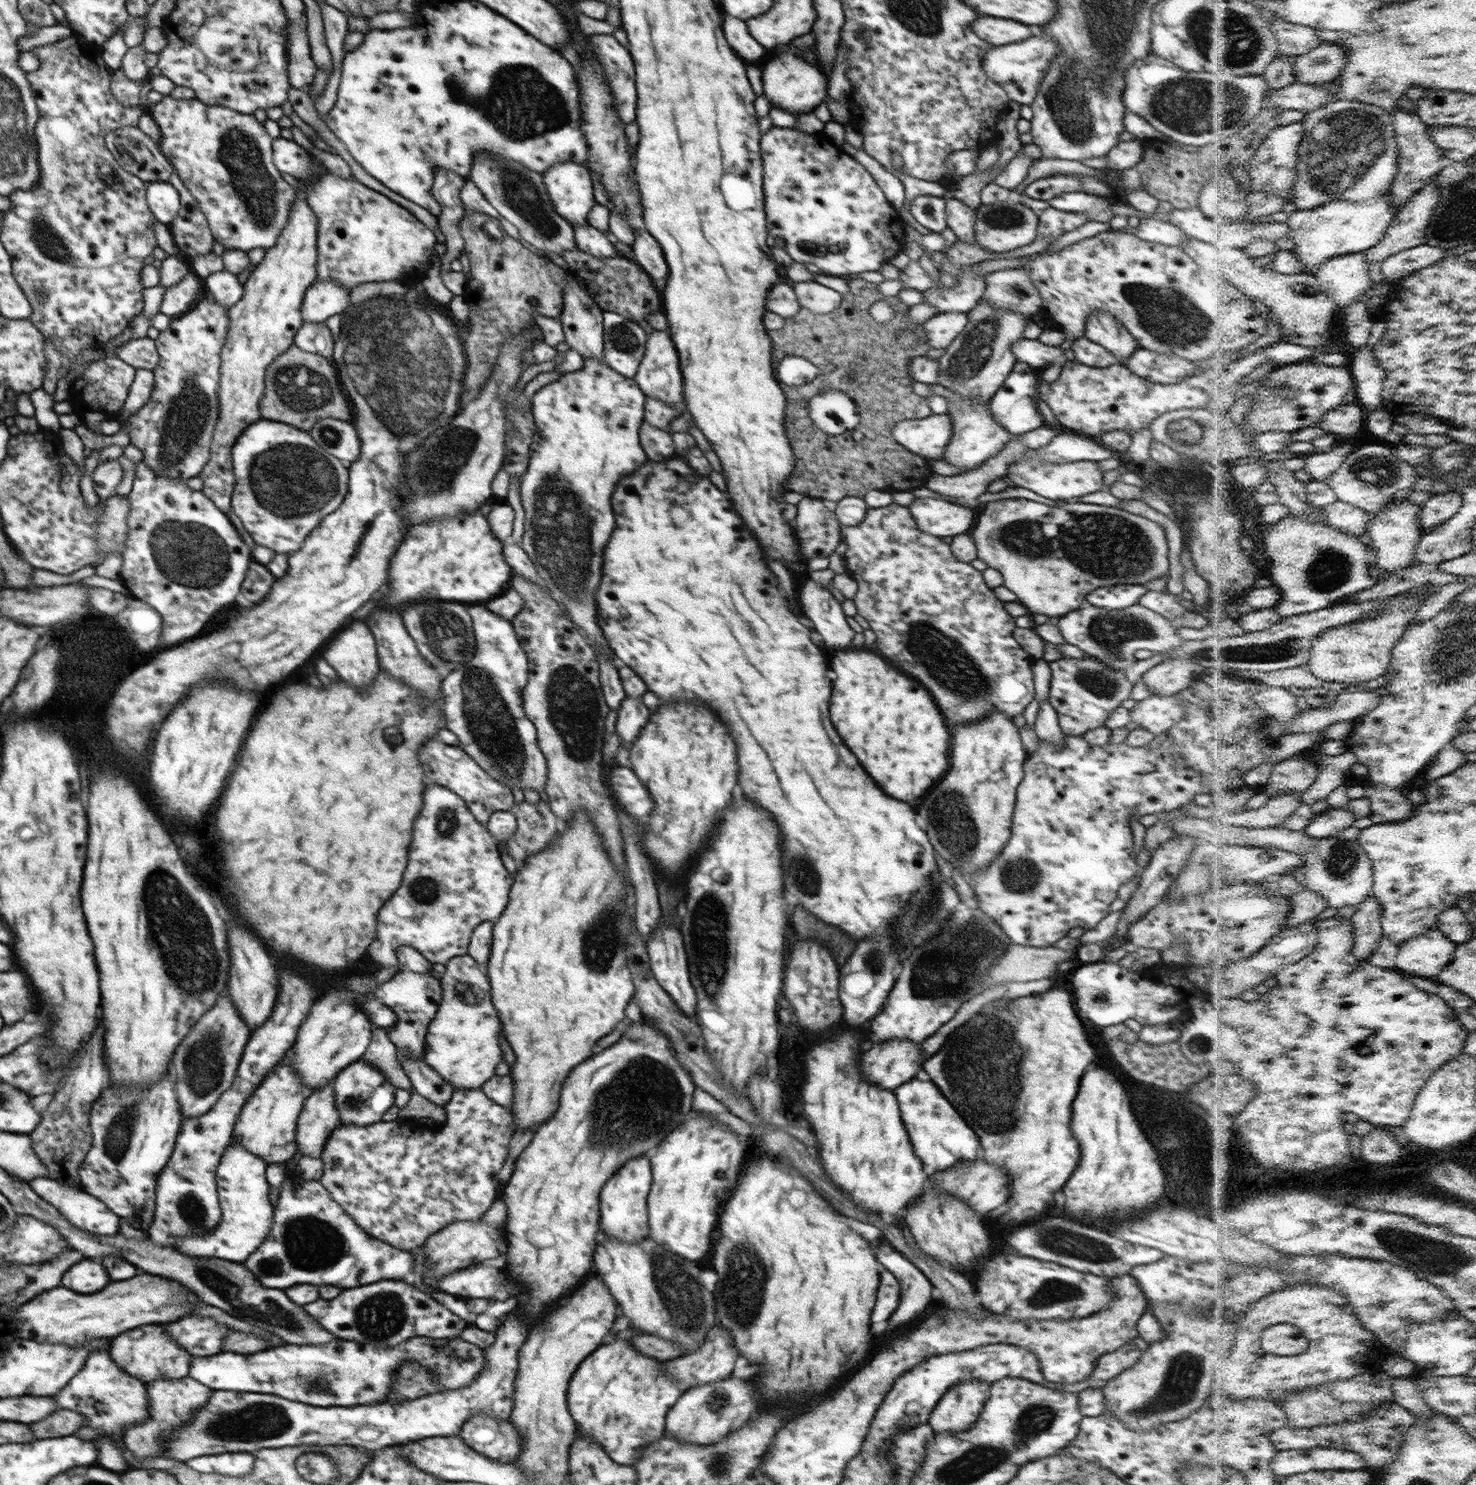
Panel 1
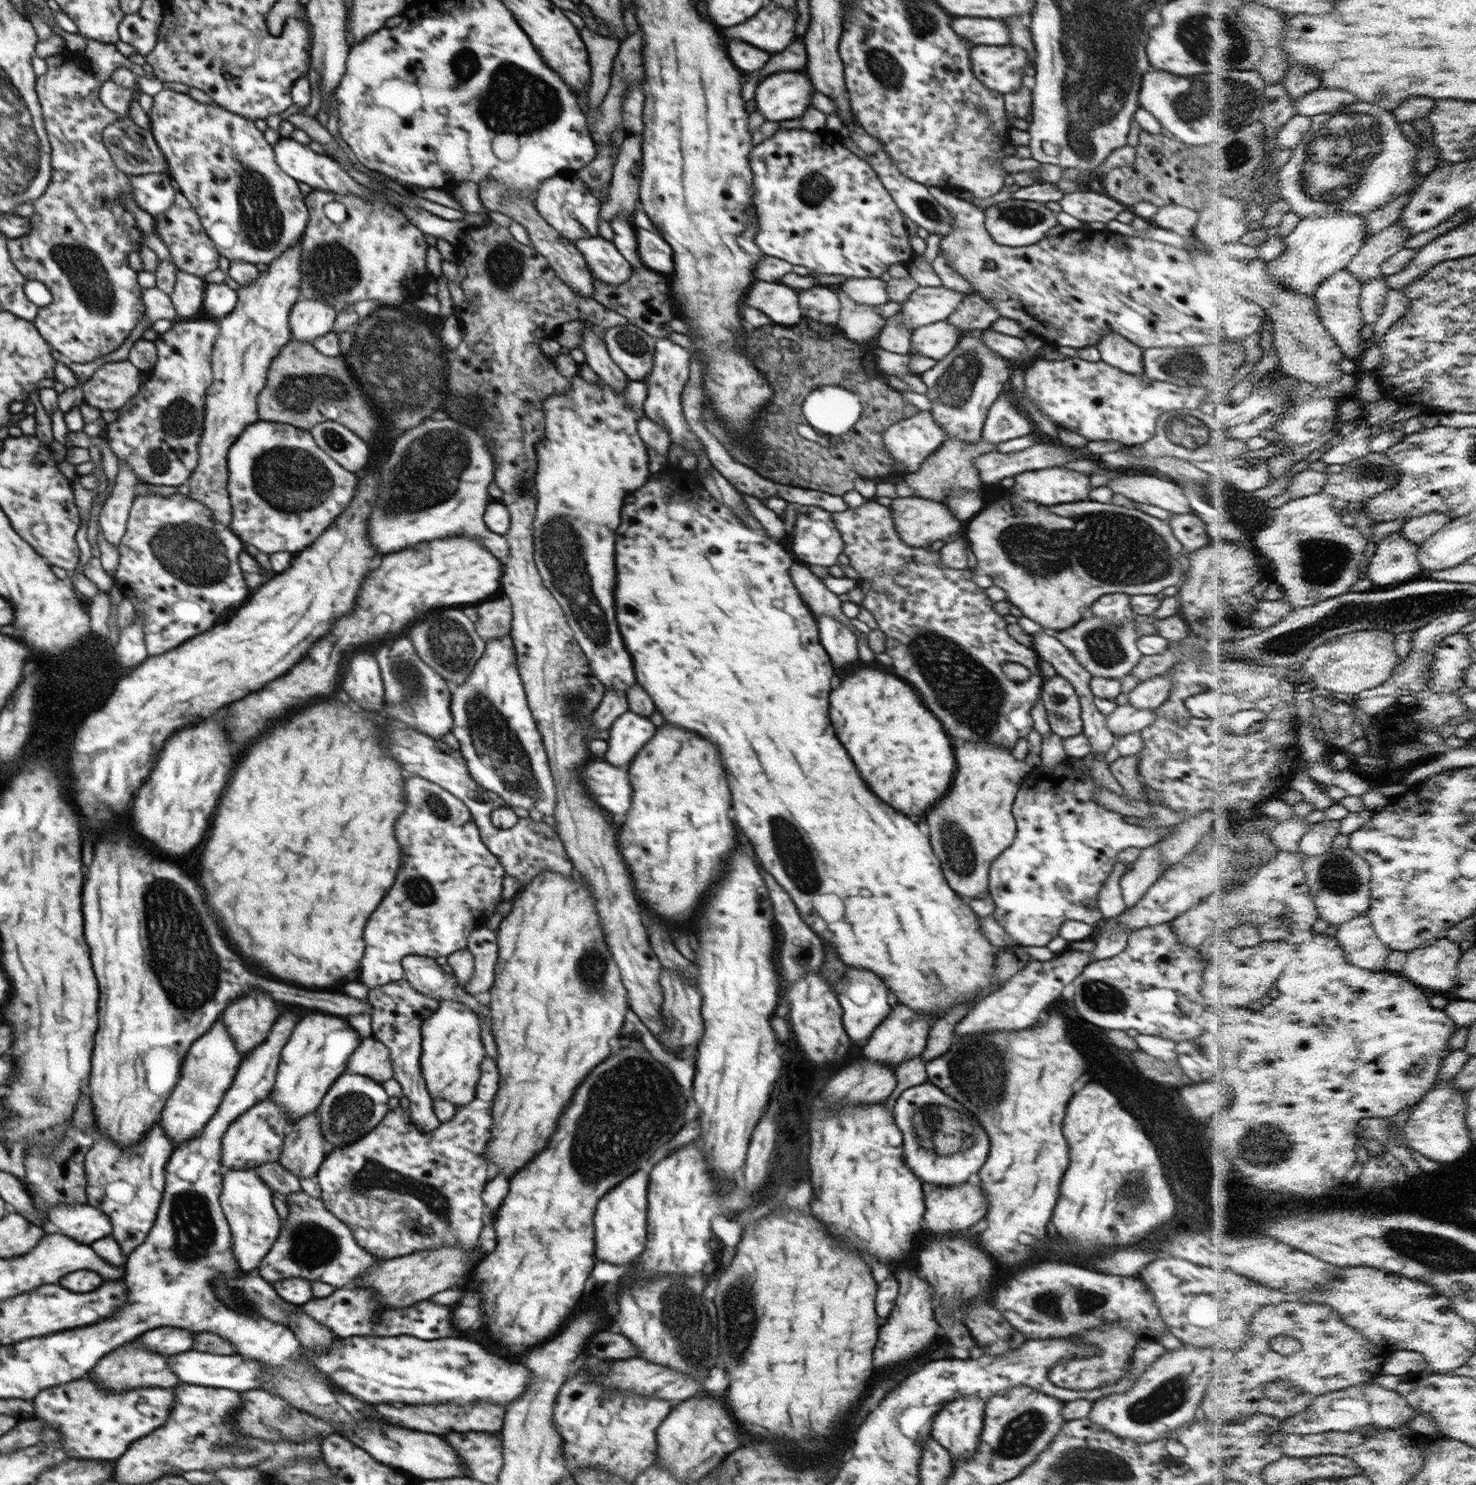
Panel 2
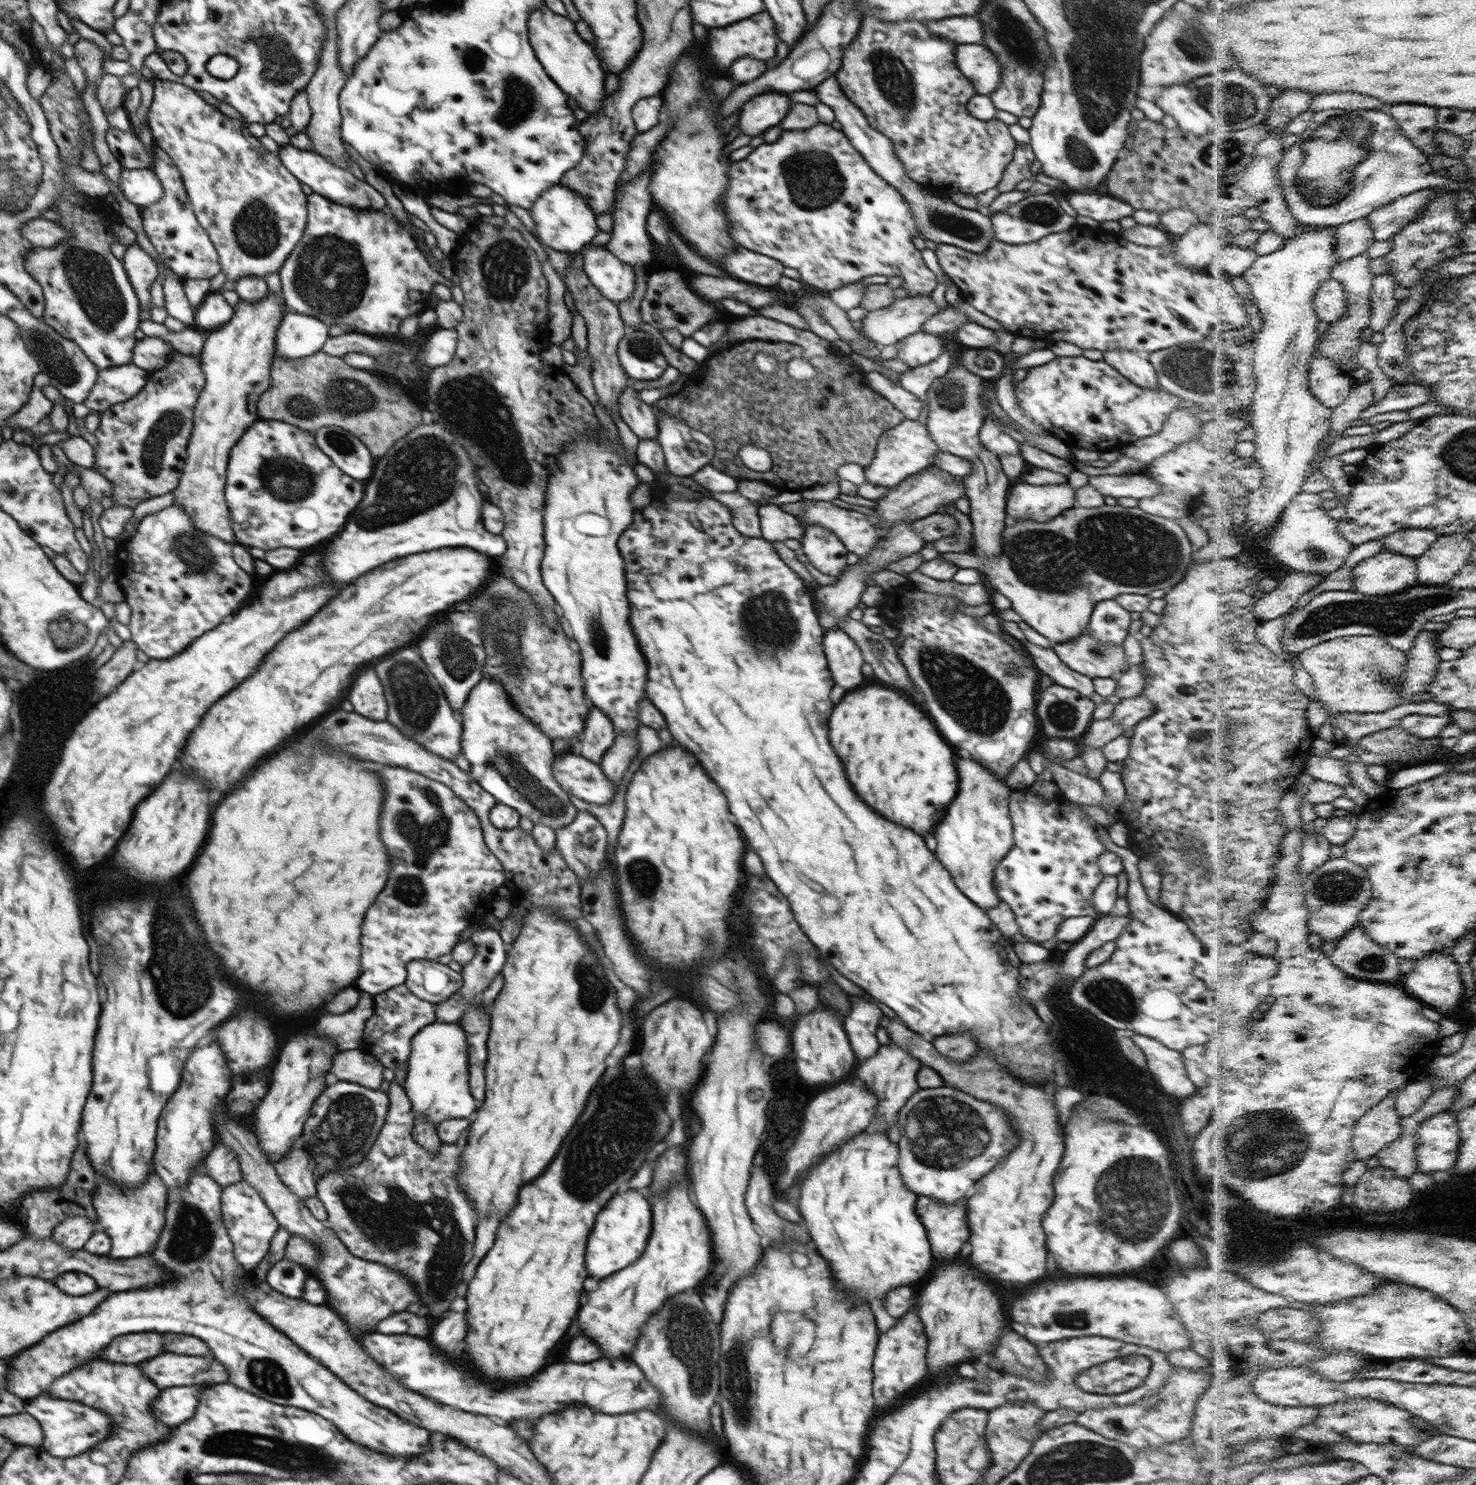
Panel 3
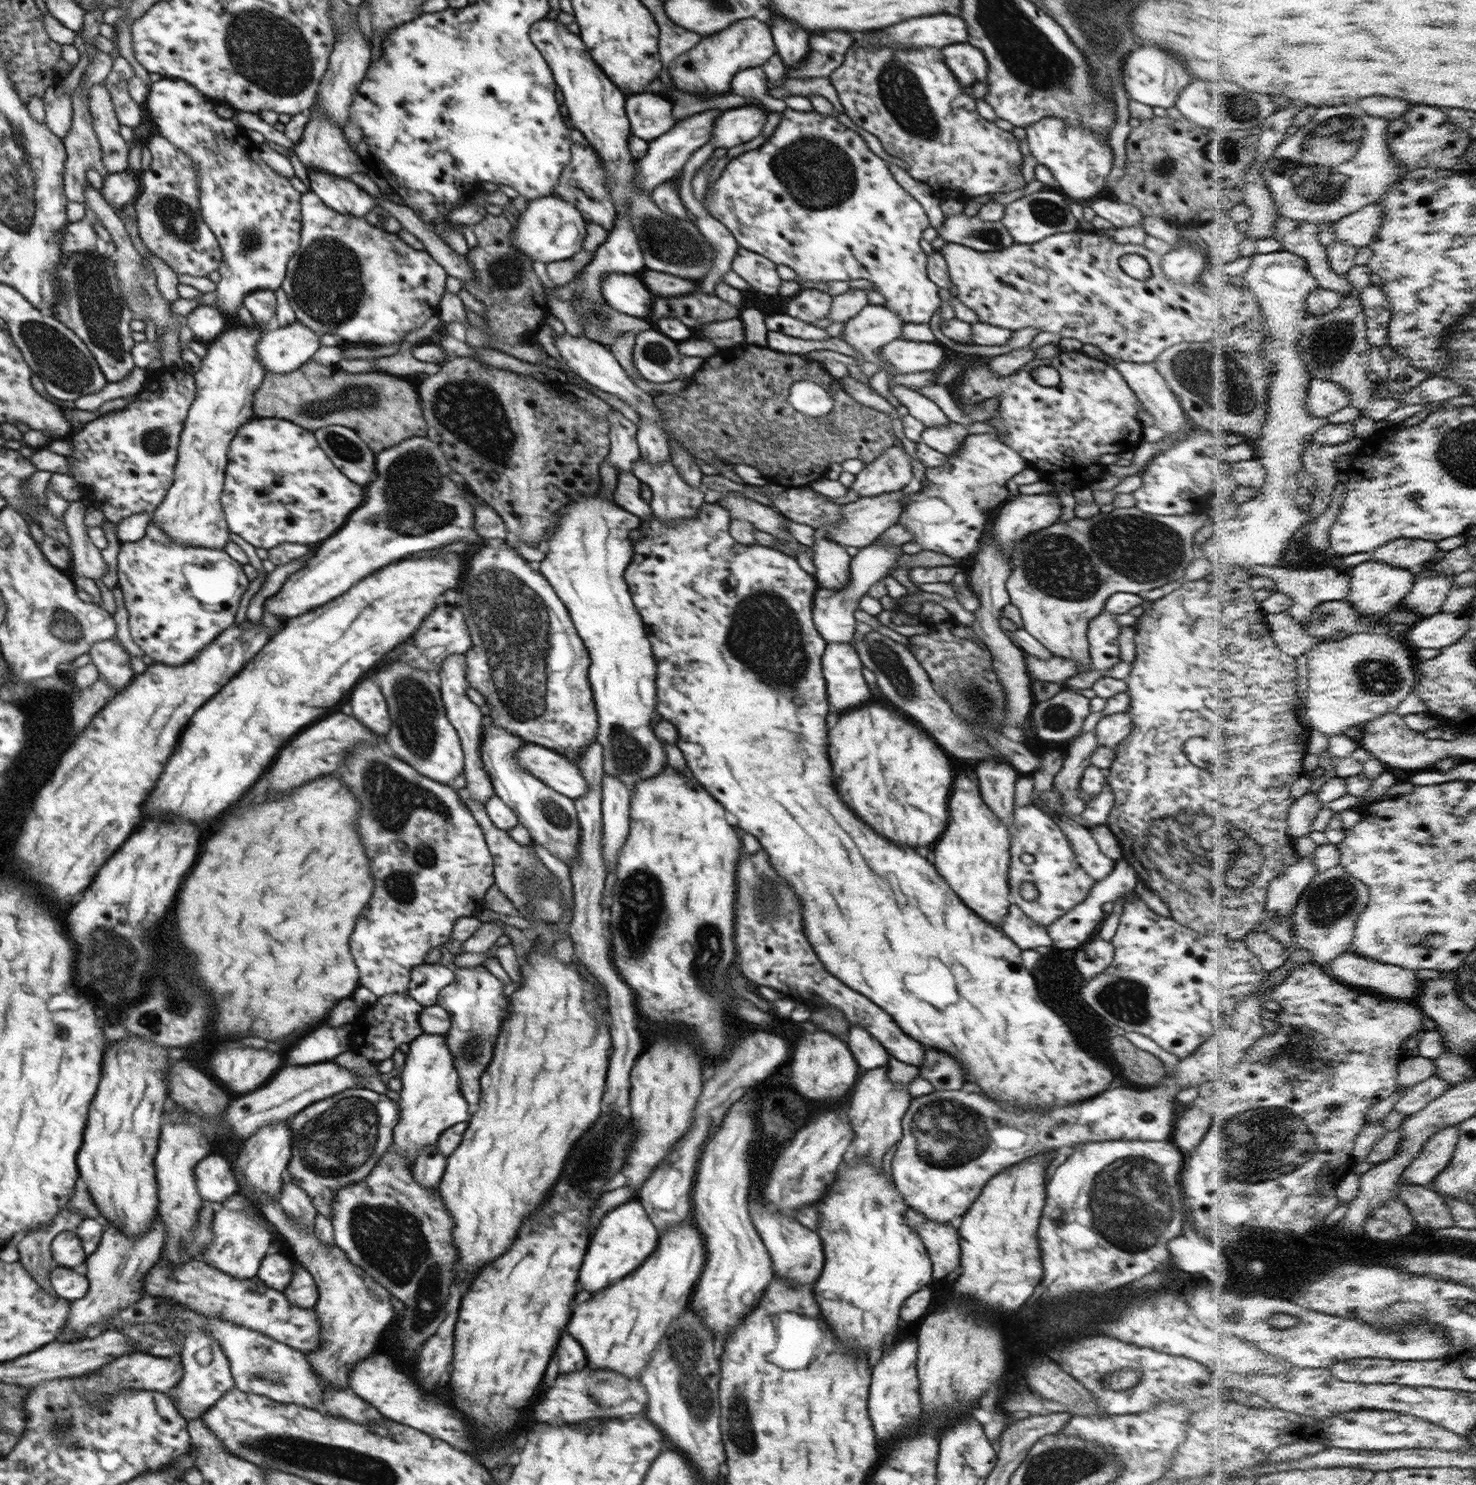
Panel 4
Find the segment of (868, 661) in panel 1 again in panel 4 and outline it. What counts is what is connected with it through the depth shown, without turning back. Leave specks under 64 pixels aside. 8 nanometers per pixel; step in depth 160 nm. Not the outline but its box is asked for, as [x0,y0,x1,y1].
[828,704,955,848]

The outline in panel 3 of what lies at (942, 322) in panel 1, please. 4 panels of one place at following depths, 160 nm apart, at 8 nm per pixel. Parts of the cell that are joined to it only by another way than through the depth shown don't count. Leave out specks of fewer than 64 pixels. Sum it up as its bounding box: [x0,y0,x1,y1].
[895,331,946,368]

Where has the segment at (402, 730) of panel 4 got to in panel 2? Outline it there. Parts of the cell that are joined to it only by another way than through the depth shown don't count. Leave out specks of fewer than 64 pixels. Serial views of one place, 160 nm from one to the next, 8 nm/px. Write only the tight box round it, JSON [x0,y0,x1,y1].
[374,635,454,740]

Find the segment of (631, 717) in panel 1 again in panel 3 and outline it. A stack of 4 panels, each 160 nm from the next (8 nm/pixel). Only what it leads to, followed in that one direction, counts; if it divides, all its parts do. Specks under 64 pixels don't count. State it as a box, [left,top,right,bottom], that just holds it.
[599,734,639,794]

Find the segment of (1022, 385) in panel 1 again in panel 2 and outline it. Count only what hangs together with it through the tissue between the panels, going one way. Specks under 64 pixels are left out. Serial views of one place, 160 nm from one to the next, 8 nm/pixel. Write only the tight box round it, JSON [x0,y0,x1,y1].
[981,387,1037,444]

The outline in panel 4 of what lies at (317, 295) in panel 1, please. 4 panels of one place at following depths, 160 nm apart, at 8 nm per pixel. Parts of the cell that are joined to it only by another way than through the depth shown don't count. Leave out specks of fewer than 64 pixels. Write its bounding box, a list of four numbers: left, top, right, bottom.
[257,322,321,374]

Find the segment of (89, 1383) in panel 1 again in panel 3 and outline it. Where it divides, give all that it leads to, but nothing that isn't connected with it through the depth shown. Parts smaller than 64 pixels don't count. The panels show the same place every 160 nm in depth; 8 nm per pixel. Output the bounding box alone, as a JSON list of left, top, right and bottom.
[26,1383,208,1458]

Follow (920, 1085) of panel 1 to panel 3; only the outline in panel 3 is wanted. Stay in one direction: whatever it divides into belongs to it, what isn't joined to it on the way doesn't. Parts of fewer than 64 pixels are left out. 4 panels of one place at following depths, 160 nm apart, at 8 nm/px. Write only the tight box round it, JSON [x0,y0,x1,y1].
[897,1087,1018,1204]

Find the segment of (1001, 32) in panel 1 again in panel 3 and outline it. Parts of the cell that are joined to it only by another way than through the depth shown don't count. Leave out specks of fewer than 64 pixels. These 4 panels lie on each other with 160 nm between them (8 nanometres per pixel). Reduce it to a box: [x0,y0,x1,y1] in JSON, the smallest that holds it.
[923,16,984,46]

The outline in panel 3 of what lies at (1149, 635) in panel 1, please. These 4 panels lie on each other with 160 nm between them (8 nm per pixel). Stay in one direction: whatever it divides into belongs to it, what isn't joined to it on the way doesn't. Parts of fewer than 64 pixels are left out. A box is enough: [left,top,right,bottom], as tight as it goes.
[1053,629,1126,678]

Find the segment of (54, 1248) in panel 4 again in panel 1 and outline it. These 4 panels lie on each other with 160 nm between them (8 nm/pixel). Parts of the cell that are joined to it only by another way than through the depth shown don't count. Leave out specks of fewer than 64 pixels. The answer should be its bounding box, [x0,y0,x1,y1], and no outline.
[28,1177,118,1236]

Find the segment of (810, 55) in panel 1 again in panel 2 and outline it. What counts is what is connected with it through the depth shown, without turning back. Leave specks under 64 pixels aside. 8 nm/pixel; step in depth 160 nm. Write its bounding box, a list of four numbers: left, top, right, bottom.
[754,70,816,122]

